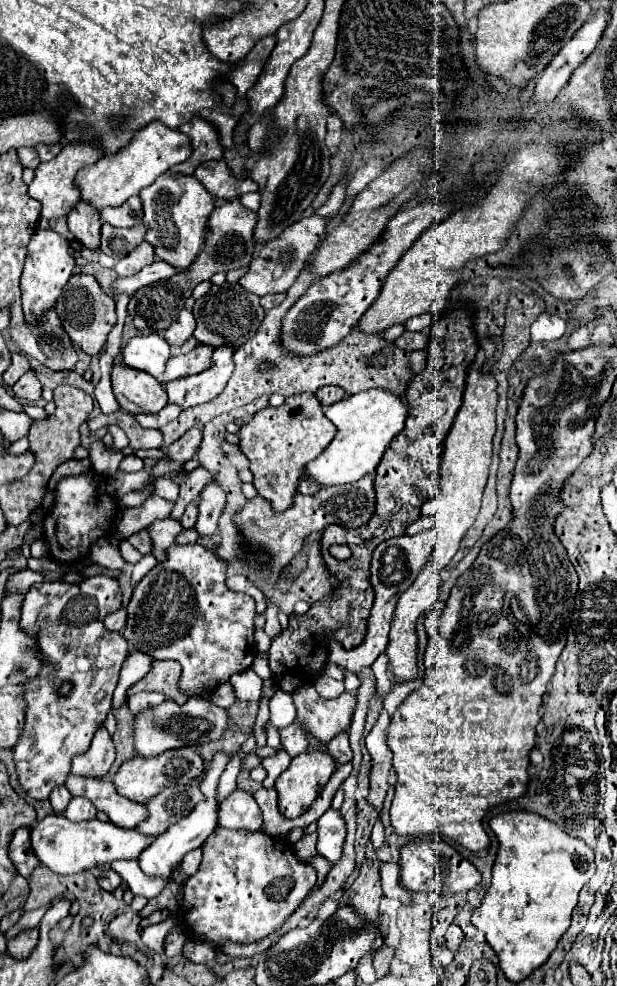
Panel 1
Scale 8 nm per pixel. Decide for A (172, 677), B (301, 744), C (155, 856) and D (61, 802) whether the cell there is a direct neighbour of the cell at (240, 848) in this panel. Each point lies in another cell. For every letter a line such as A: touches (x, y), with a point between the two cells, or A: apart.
A: apart
B: apart
C: touches (208, 836)
D: apart

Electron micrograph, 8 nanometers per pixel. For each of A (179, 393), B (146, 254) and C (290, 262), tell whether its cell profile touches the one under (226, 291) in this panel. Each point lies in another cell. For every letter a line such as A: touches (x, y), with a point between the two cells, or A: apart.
A: touches (225, 346)
B: apart
C: touches (248, 291)

